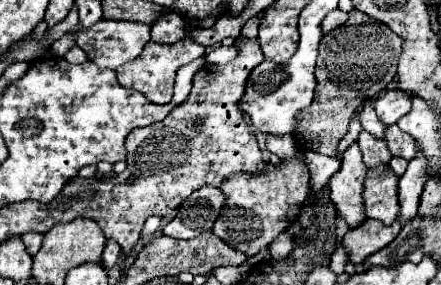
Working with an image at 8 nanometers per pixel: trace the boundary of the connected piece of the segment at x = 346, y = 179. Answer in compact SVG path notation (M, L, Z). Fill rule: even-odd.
M353 142L341 156L341 170L329 180L331 200L337 212L345 218L349 230L359 228L367 216L363 210L363 182L367 166L361 160L359 144Z

